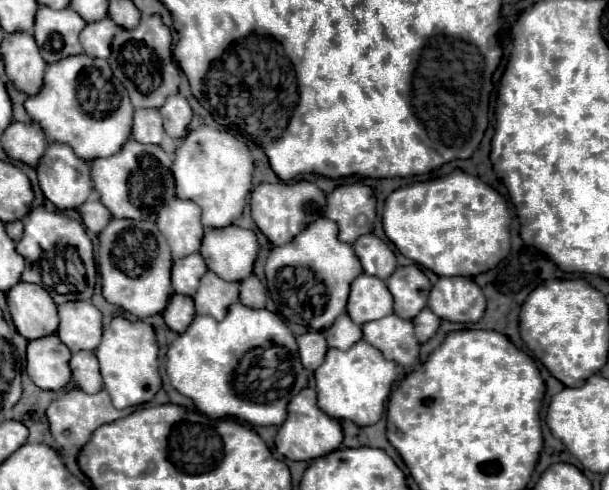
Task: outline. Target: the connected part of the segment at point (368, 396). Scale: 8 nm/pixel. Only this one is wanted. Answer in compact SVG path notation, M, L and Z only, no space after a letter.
M357 341L347 351L329 349L325 361L315 369L315 387L319 395L319 407L333 419L349 419L359 427L375 425L385 411L391 385L397 377L395 361L389 361L367 341Z

